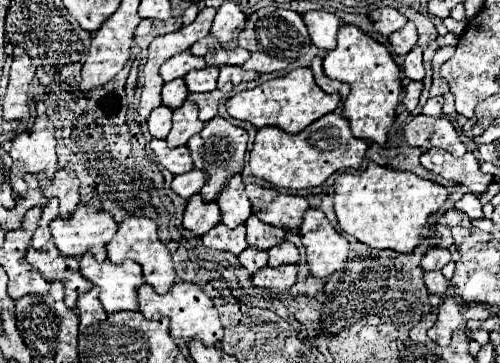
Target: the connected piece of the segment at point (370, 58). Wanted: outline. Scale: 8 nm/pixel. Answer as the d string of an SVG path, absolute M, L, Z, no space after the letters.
M342 24L338 30L338 46L328 50L324 56L324 72L328 78L336 78L350 84L350 94L342 110L352 126L352 134L384 146L388 130L396 116L394 110L400 102L402 90L400 68L388 48L376 42L356 24Z

